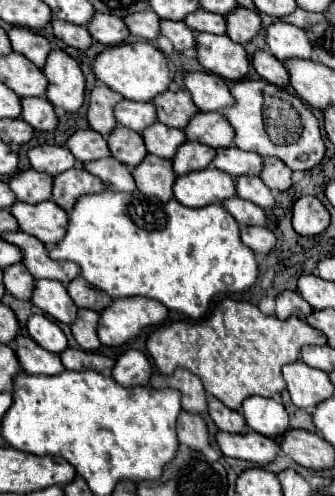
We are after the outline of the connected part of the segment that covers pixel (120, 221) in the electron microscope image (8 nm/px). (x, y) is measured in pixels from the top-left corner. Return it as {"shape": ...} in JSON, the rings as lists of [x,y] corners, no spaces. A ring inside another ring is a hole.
{"shape":[[[138,190],[80,196],[68,214],[64,238],[50,246],[48,256],[76,262],[86,282],[112,298],[154,298],[194,320],[208,312],[214,296],[248,290],[258,278],[256,256],[242,244],[240,228],[224,206],[188,208],[174,198],[162,202]]]}

